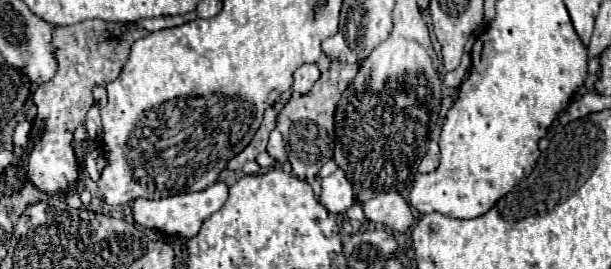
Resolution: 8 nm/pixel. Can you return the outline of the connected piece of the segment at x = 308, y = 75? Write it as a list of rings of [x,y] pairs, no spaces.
[[[303,64],[301,68],[295,70],[295,82],[293,82],[293,92],[305,94],[309,88],[319,80],[319,68],[317,64]]]

